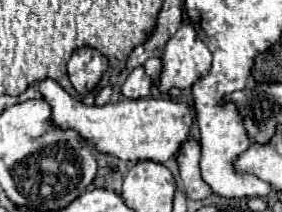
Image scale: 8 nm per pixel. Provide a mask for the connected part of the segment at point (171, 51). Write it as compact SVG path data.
M181 25L163 51L163 71L157 91L165 95L171 87L189 89L211 69L211 51L191 25Z

